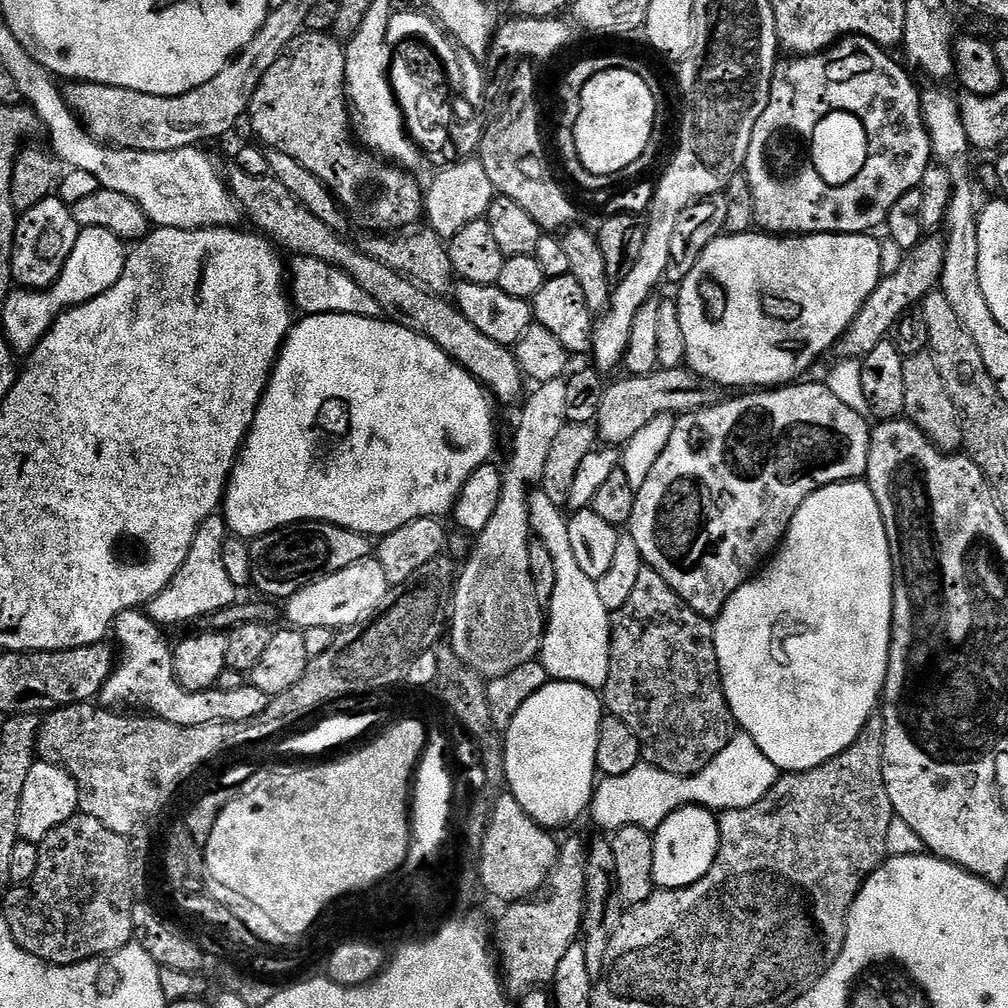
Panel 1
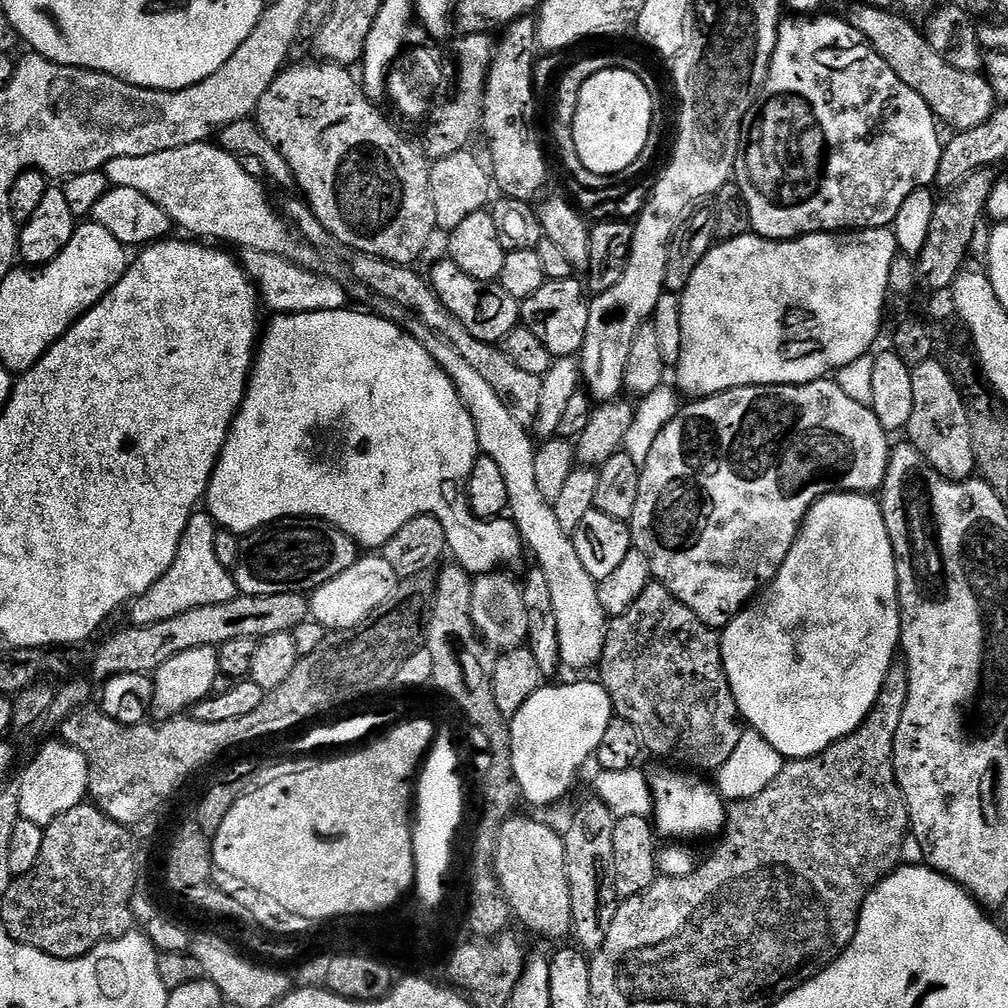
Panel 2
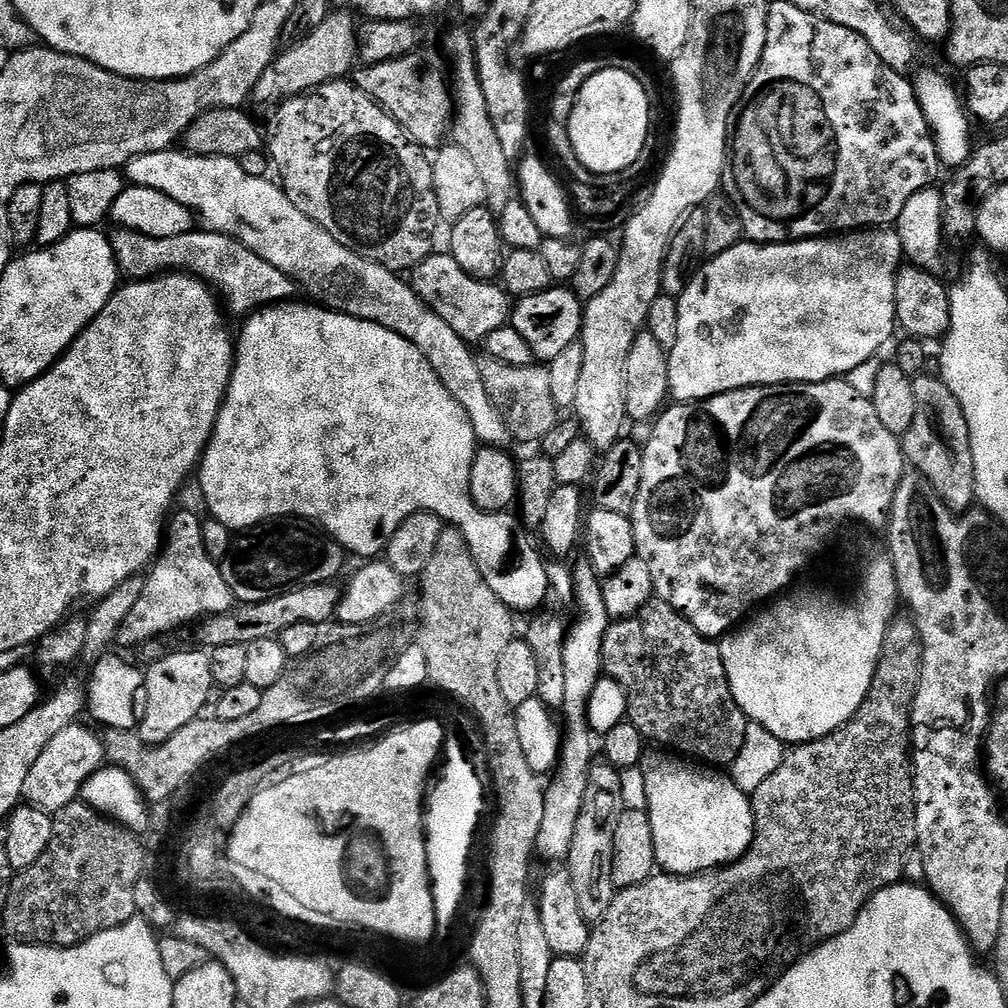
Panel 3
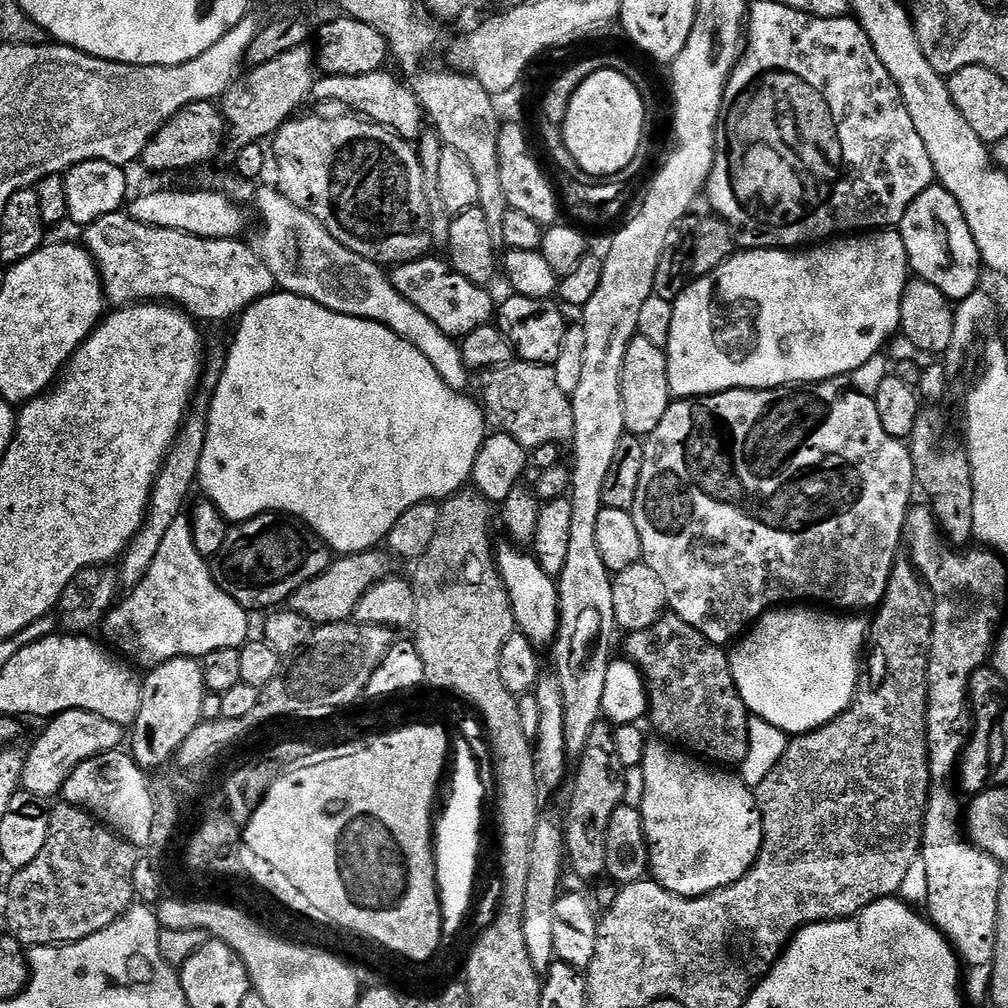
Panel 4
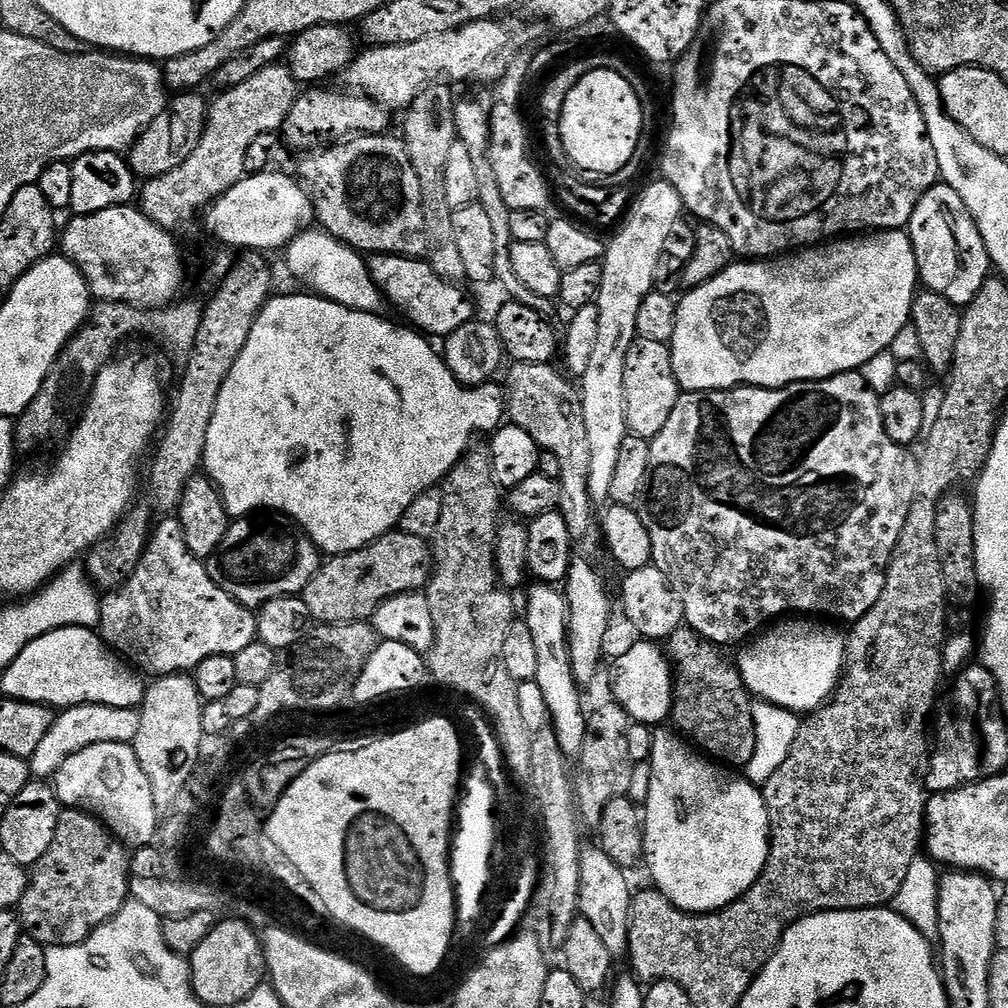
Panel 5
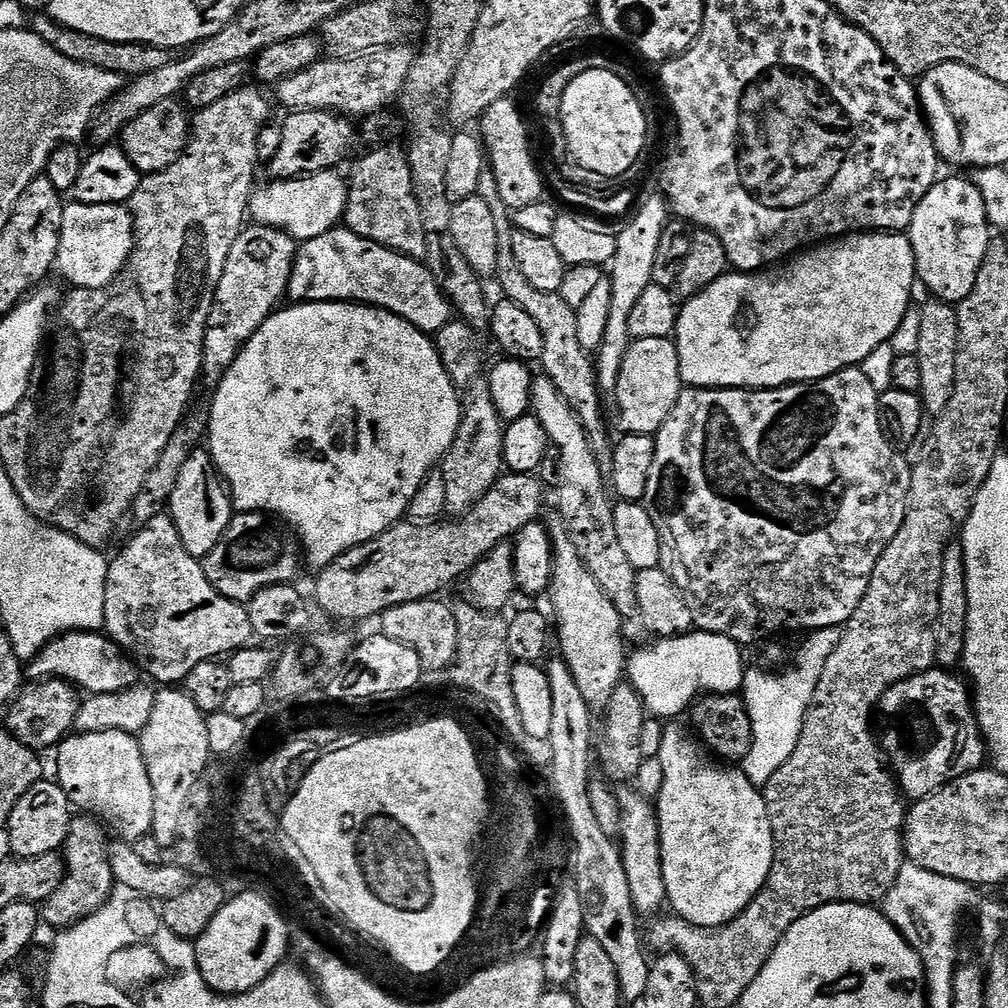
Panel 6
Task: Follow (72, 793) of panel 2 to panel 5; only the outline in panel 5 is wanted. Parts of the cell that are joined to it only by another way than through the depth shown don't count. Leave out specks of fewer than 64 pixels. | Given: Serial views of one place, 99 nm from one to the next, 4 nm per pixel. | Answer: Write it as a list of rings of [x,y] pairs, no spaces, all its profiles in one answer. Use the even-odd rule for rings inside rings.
[[[83,704],[73,708],[63,709],[57,715],[54,726],[42,738],[38,750],[30,758],[30,772],[36,778],[55,777],[56,771],[70,758],[70,754],[78,754],[78,750],[86,750],[86,746],[98,746],[98,742],[118,742],[131,744],[138,734],[140,714],[134,708],[119,708],[105,704]]]

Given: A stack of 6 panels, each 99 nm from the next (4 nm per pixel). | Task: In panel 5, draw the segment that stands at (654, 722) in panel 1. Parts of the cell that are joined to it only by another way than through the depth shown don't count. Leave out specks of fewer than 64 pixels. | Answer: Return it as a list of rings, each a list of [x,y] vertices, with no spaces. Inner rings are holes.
[[[687,626],[680,628],[675,634],[668,637],[666,655],[674,669],[670,720],[675,731],[691,741],[701,753],[707,754],[713,761],[723,762],[733,769],[743,769],[750,762],[750,758],[754,758],[756,749],[754,700],[744,684],[744,679],[740,676],[739,667],[733,661],[731,664],[720,652],[723,651],[717,645],[702,638],[694,629]]]

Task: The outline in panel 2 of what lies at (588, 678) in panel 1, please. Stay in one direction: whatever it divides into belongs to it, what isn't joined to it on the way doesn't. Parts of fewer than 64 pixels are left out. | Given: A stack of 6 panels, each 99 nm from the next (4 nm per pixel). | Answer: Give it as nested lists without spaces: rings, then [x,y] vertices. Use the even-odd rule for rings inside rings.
[[[412,318],[406,324],[406,331],[413,336],[428,351],[430,358],[442,366],[442,370],[454,384],[454,390],[458,390],[458,398],[466,406],[470,418],[474,418],[474,430],[478,434],[478,446],[483,455],[494,458],[498,462],[498,467],[502,469],[502,475],[506,482],[506,498],[508,499],[508,512],[510,519],[515,524],[516,529],[520,531],[521,538],[524,539],[524,547],[529,553],[536,555],[535,563],[546,574],[546,582],[550,585],[550,595],[554,601],[554,618],[558,618],[558,650],[560,651],[560,662],[565,669],[567,668],[592,668],[595,669],[600,662],[600,655],[604,649],[604,634],[608,631],[608,620],[602,610],[602,602],[598,602],[598,590],[596,585],[598,581],[590,578],[589,572],[582,567],[582,562],[578,558],[578,550],[574,550],[571,535],[562,530],[558,523],[557,515],[552,509],[553,501],[545,500],[544,496],[538,490],[538,482],[534,482],[534,458],[536,457],[537,445],[532,444],[534,436],[529,429],[522,426],[522,422],[514,419],[514,414],[510,414],[510,409],[506,407],[506,402],[498,398],[498,393],[454,350],[454,346],[449,340],[444,340],[437,334],[431,332],[421,320]]]

